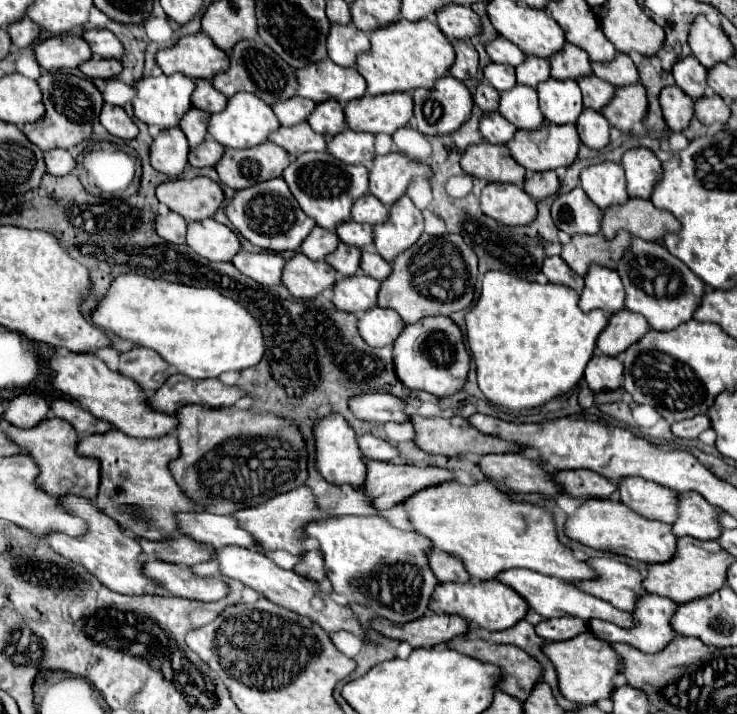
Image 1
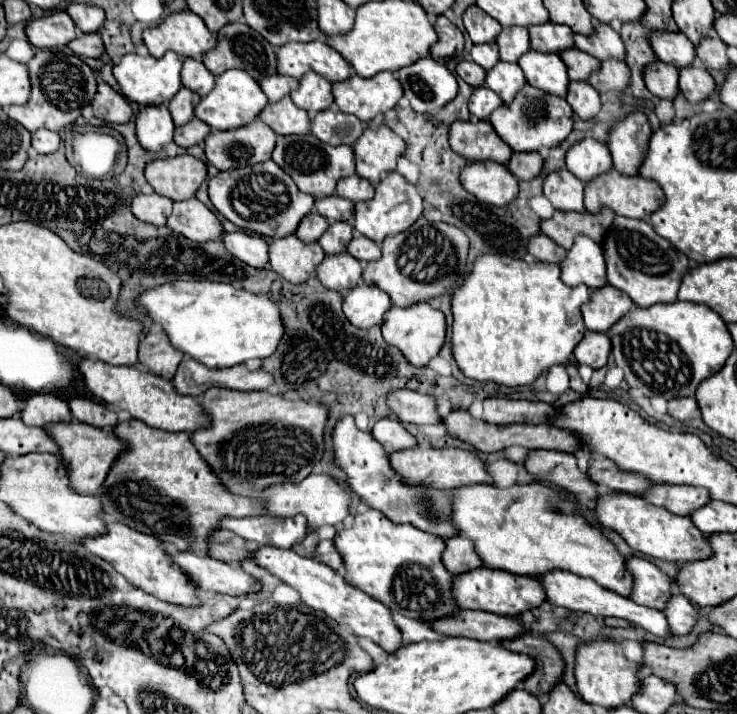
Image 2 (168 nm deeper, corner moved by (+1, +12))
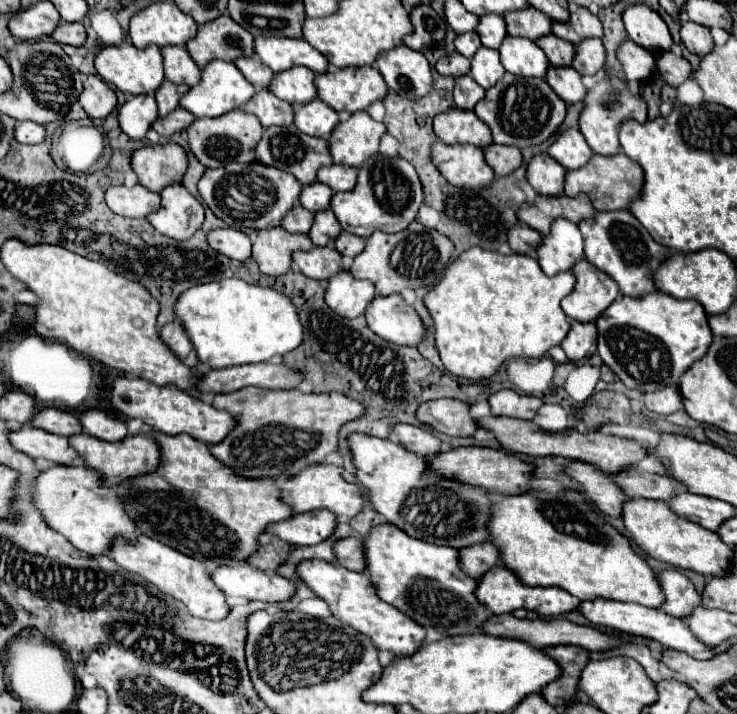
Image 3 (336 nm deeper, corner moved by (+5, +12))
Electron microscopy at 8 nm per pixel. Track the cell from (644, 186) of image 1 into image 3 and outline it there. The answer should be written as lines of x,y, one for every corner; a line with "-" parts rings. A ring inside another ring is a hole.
598,76
596,86
590,90
584,100
584,110
580,114
580,132
584,134
588,146
600,156
616,156
620,152
618,130
626,120
636,120
640,124
646,122
646,104
642,98
630,94
628,86
618,78

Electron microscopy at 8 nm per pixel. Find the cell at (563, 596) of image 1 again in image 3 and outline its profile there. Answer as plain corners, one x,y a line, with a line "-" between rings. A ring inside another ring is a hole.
596,598
596,600
584,600
584,602
580,602
578,610
594,626
606,626
606,628
614,628
614,630
620,630
620,632
626,632
626,634
644,636
644,638
660,642
666,648
686,652
686,654
690,654
692,658
698,658
698,660
708,660
708,658
714,656
708,646
704,646
702,642
698,642
694,638
694,634
686,628
686,624
680,618
668,616
668,614
664,614
658,608
648,608
648,606
642,606
642,604
628,604
628,602
616,602
616,600

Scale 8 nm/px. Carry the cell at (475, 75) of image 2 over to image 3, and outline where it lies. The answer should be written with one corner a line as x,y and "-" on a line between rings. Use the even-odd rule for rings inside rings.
452,52
450,56
442,58
436,62
436,70
444,76
452,76
452,78
458,78
458,76
466,76
468,74
468,64
470,60
464,58
462,54
458,52

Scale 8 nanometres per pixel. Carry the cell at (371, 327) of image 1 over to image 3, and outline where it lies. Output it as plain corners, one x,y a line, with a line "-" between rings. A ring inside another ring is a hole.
340,272
340,276
328,280
326,304
338,316
346,316
346,320
362,316
374,296
376,290
372,288
370,280
356,280
350,272

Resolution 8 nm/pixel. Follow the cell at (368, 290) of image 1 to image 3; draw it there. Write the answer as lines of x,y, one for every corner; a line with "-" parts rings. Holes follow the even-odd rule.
314,246
308,252
294,252
294,266
308,278
316,278
320,282
326,282
332,276
340,274
340,270
344,272
342,254
328,246

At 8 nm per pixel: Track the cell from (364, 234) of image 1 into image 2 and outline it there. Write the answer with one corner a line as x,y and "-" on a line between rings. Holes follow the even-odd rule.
336,194
326,196
326,198
316,198
314,208
328,222
350,222
352,224
352,202
340,198

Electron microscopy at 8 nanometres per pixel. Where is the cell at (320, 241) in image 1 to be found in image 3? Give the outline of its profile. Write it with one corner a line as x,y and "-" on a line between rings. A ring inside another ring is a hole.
292,208
284,220
282,220
282,228
288,230
288,232
294,232
294,234
308,234
308,228
312,226
312,212
308,212
306,208

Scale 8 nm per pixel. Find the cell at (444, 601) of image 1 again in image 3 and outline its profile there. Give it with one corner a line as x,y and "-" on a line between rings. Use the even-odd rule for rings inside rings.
494,566
490,568
476,586
476,598
484,604
484,608
488,608
488,612
492,614
506,614
506,612
514,612
518,608
526,608
526,610
534,610
540,616
558,616
564,612
574,610
580,600
576,600
576,596
564,592
562,588
550,586
550,588
542,588
542,586
526,586
522,584
512,572
508,572
508,568
504,566

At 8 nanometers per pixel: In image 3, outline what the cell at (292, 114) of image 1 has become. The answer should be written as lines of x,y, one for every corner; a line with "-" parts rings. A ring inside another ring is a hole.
238,58
236,66
244,74
244,78
256,88
268,88
268,84
274,78
274,72
268,66
264,66
260,60
254,60
254,58

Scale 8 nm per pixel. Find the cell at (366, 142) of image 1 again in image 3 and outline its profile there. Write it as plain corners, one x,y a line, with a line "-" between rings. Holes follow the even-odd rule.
312,100
294,112
294,126
308,136
328,138
340,124
340,116
322,100

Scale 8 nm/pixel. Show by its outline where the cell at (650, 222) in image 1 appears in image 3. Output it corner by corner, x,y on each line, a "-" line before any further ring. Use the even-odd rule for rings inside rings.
618,154
618,156
612,156
612,158
592,156
592,160
584,168
566,174
564,194
566,196
578,196
580,192
588,194
598,212
628,210
630,204
634,200
638,200
640,194
642,194
642,180
644,180
642,168
624,154

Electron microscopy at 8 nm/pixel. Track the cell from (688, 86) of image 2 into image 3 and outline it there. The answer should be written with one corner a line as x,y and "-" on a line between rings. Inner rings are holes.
674,52
660,54
656,58
656,64
658,64
658,72
666,78
666,82
672,88
678,88
686,80
692,78
692,66
690,66
690,62
686,58
682,58
682,56
676,56

